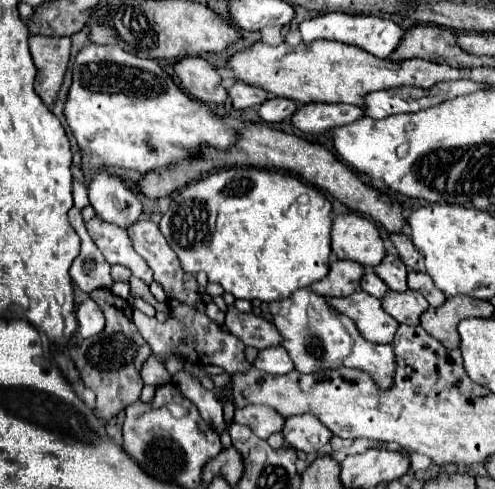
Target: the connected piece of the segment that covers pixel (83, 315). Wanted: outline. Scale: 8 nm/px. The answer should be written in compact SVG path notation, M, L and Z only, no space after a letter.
M86 299L78 307L76 319L78 319L78 333L84 339L92 337L104 329L104 313L98 309L98 305L92 299Z

